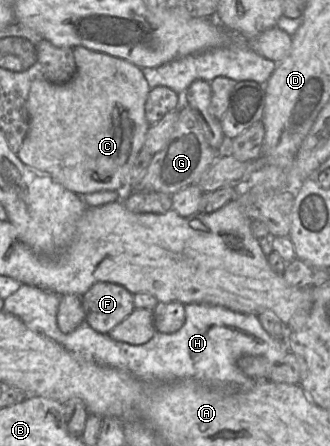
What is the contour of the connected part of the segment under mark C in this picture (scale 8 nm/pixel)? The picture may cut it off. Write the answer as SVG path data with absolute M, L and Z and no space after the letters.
M83 46L73 48L73 53L76 63L76 74L71 81L65 84L55 84L37 79L32 82L28 96L29 129L17 155L25 165L49 174L55 182L78 195L102 190L123 191L123 194L126 195L126 176L143 148L146 133L150 127L145 117L145 103L151 89L142 73L142 69L127 60L93 51Z

